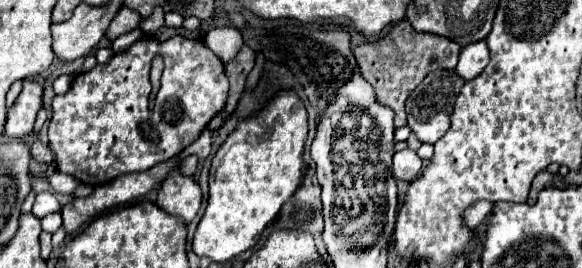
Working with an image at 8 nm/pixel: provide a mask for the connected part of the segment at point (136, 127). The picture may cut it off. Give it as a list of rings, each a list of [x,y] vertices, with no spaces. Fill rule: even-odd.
[[[154,36],[136,40],[128,50],[114,54],[108,64],[96,64],[90,72],[80,72],[70,90],[52,100],[52,118],[48,128],[50,148],[56,156],[58,170],[74,176],[82,184],[100,186],[130,172],[144,172],[160,162],[166,162],[190,146],[208,126],[212,116],[224,108],[229,90],[225,65],[202,42],[184,36],[172,36],[164,42]],[[154,56],[164,58],[164,72],[158,92],[150,84],[150,68]]]

